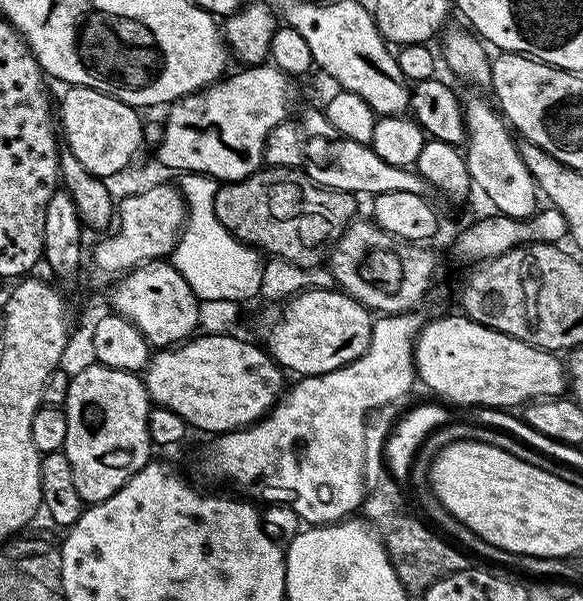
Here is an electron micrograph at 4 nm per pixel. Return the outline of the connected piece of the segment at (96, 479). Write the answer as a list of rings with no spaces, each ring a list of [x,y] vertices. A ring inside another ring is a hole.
[[[90,362],[87,368],[71,375],[64,405],[68,438],[64,438],[62,451],[66,453],[68,462],[72,462],[72,478],[76,481],[76,490],[80,493],[83,505],[99,504],[104,502],[104,498],[112,498],[116,490],[124,487],[145,464],[151,463],[152,445],[148,434],[148,414],[151,407],[146,381],[139,373],[112,370],[112,366]]]

